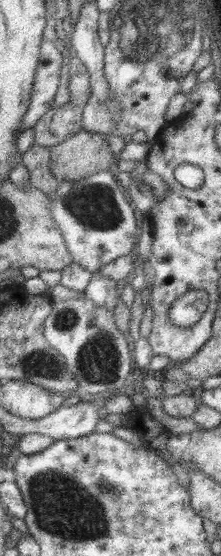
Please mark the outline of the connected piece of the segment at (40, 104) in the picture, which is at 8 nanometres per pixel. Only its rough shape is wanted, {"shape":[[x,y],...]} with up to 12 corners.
{"shape":[[44,40],[25,129],[37,127],[60,87],[62,53]]}

